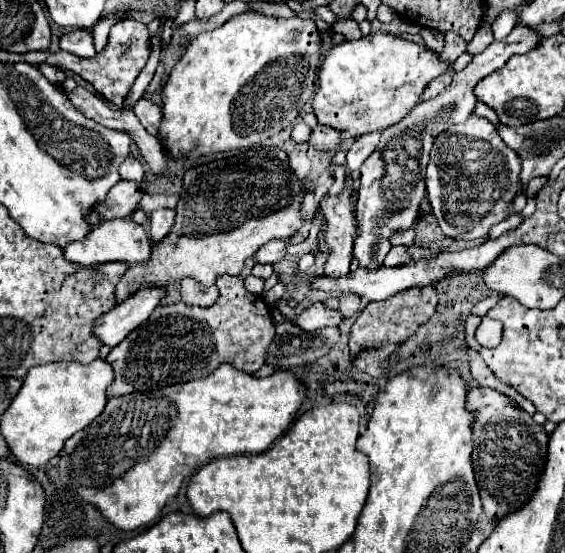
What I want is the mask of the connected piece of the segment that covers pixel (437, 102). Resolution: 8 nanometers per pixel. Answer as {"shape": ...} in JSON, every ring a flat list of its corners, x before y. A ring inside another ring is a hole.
{"shape":[[516,26,504,40,492,42,482,54,476,54,466,70,454,74,452,84,438,94,434,100,420,102,416,108,410,110,408,116,404,116,398,124,386,128,382,132,378,148,372,152,372,156,366,158,360,172,360,190,358,190,358,224,360,234,354,240,354,254,358,258,358,264,364,268,380,268,388,250,392,248,388,238,398,230,408,230,420,210,420,202,424,200,426,188,424,188,424,172,428,164,428,154,432,148,434,138,444,132,454,122,464,122,466,116,472,114,476,96,474,86,492,74,494,70,500,70,510,56,524,54,540,46,544,36,540,36,534,28]]}

